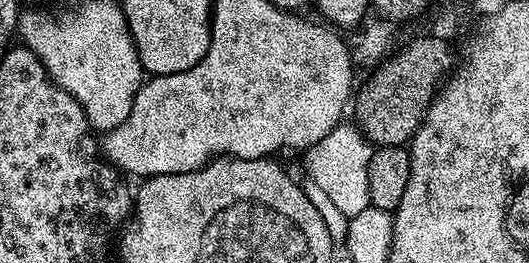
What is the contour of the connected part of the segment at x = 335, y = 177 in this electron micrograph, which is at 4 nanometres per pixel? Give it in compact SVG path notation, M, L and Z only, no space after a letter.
M341 123L327 137L305 150L304 165L315 187L325 195L343 218L352 218L370 206L368 167L374 152L373 144L355 124Z

